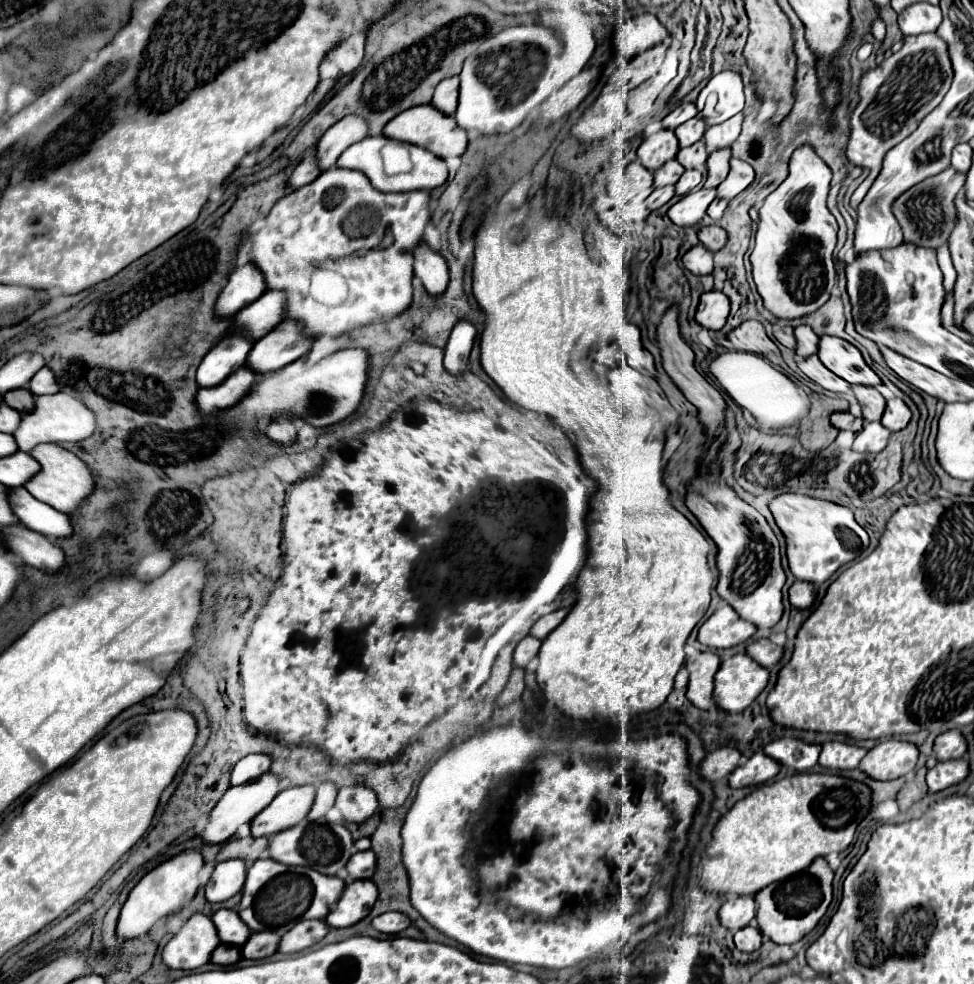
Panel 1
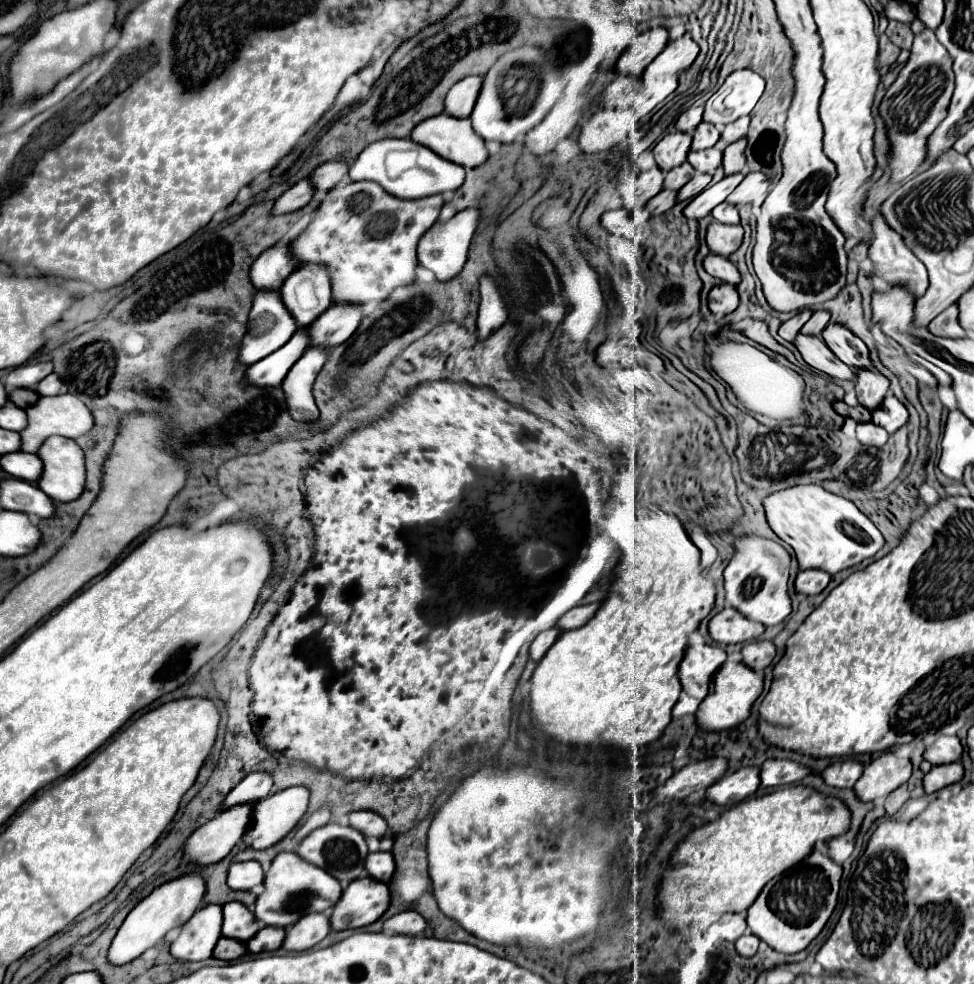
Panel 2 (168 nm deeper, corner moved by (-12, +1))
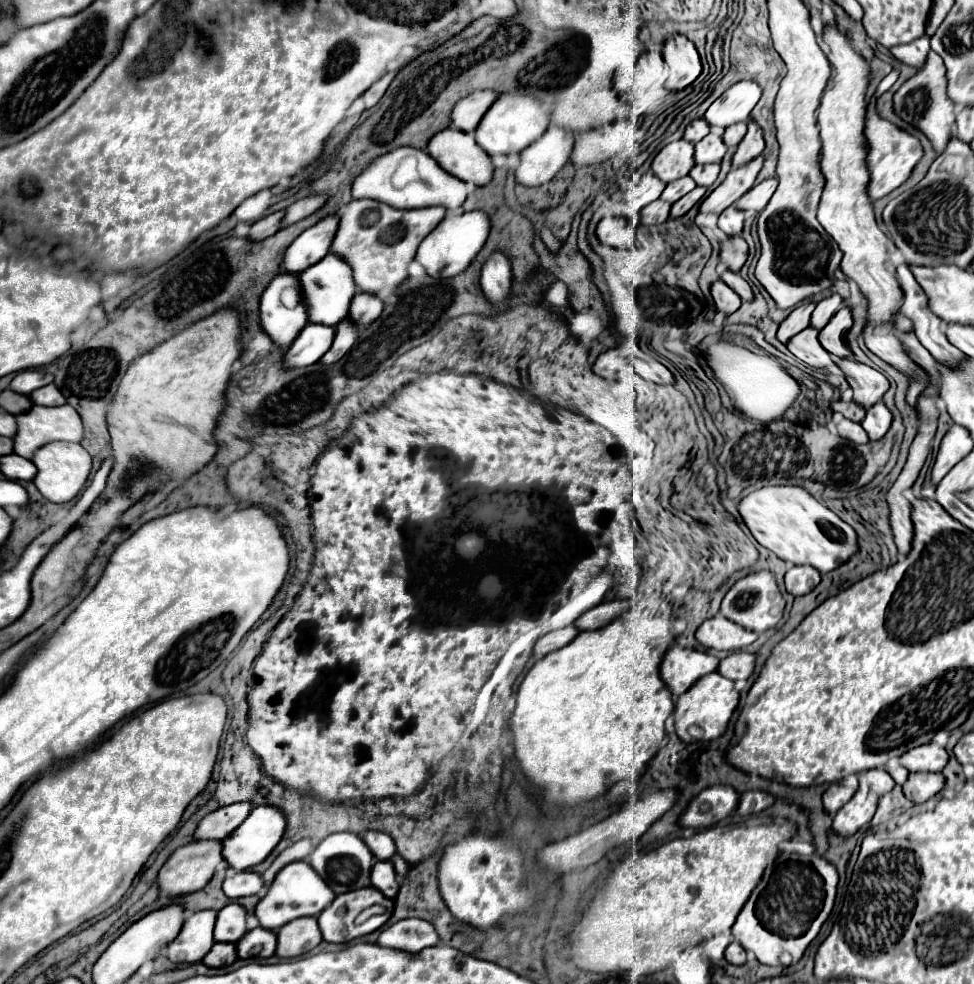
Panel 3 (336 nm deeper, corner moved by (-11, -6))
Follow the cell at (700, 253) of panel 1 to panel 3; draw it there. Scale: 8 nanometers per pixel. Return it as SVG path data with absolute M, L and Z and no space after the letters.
M725 270L723 274L721 274L721 280L731 288L731 290L735 290L739 296L741 296L741 300L743 302L747 302L747 300L753 300L753 290L751 290L751 286L737 274L737 272L731 272L731 270Z

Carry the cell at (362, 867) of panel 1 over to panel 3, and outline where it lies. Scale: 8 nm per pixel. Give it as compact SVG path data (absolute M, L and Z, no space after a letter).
M389 860L383 862L375 862L371 868L371 884L381 890L387 898L395 898L395 894L399 892L399 882L397 882L397 874L395 868Z

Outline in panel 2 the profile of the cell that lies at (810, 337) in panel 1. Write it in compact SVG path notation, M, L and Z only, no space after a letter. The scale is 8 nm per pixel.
M814 311L814 315L804 323L802 333L804 335L816 335L816 337L820 337L820 333L828 325L828 321L830 321L828 311Z

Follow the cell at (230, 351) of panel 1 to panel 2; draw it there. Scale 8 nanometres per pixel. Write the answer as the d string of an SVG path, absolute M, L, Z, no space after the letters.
M258 291L256 299L254 299L254 307L250 311L250 319L248 319L248 333L242 339L240 363L252 365L252 363L264 359L266 355L274 353L296 333L296 329L298 329L296 319L286 309L286 305L280 297L280 291Z

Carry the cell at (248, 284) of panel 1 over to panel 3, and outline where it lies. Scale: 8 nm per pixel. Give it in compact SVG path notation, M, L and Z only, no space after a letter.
M339 216L323 218L315 226L301 232L295 238L295 242L291 242L283 252L281 270L287 274L299 274L309 266L313 266L315 262L319 262L329 252L329 244L331 238L335 236L337 220Z

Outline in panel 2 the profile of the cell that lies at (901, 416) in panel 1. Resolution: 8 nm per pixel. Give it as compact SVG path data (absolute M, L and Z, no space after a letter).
M890 391L884 397L884 401L880 403L880 407L876 411L870 411L870 413L872 413L872 423L884 427L890 435L908 421L906 407Z

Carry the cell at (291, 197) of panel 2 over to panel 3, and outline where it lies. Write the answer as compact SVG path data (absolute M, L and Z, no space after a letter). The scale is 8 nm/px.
M279 210L279 212L273 212L273 214L257 220L257 222L251 226L251 230L249 230L249 238L251 238L251 240L269 238L269 236L275 234L277 230L281 230L283 216L285 216L285 210Z

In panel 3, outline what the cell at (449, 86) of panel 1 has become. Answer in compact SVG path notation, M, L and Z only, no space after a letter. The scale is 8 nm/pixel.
M477 90L469 96L461 98L451 112L451 128L473 132L483 118L483 114L489 110L489 106L495 102L497 92L493 90Z

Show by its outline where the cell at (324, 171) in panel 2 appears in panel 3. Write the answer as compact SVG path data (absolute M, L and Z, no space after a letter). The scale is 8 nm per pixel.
M311 194L307 198L301 198L297 200L295 204L291 204L285 212L285 220L283 220L283 226L289 226L289 224L295 224L303 218L307 218L309 214L313 214L315 210L319 210L323 204L327 202L327 194Z

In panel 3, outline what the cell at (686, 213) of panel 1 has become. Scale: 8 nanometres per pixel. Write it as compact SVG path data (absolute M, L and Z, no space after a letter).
M755 158L753 162L731 170L727 174L727 178L703 200L703 204L699 206L699 212L715 212L721 214L725 208L729 208L735 200L739 200L755 182L757 172L761 170L763 158Z

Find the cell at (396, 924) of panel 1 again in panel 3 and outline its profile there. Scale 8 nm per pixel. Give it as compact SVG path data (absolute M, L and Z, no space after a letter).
M405 918L385 928L377 940L381 946L399 948L405 952L419 952L427 946L435 946L439 936L431 922L421 918Z

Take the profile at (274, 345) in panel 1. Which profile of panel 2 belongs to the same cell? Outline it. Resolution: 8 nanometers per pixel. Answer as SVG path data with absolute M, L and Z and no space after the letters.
M332 305L324 315L316 319L308 327L308 333L312 337L312 345L324 345L324 347L334 347L344 343L352 331L360 325L362 319L362 305Z

